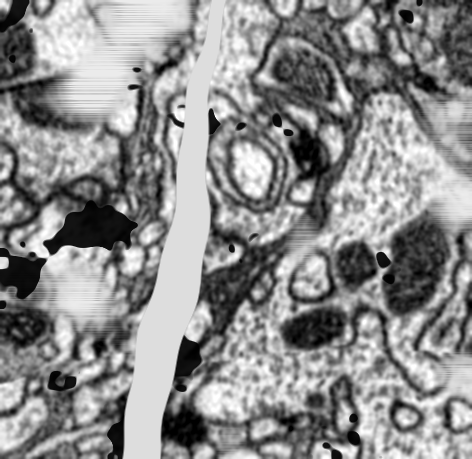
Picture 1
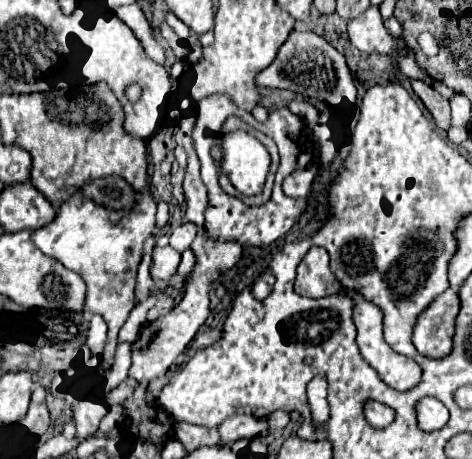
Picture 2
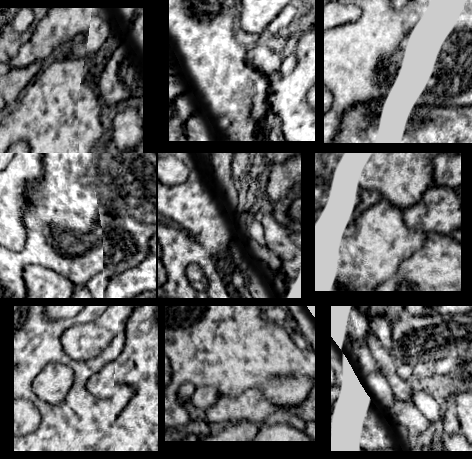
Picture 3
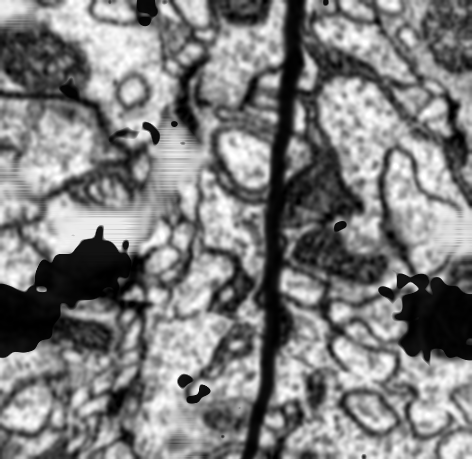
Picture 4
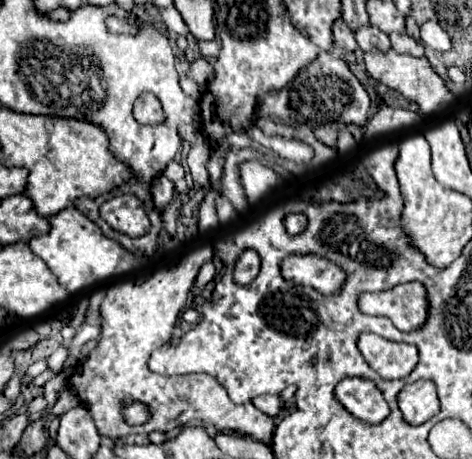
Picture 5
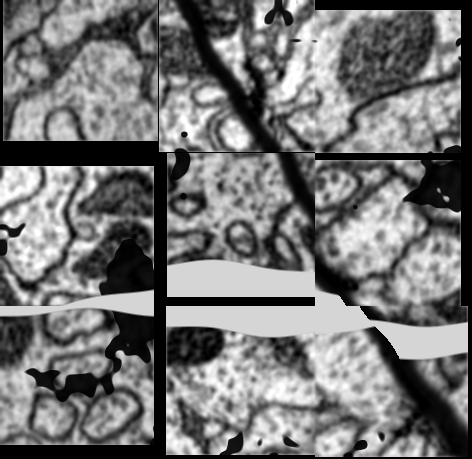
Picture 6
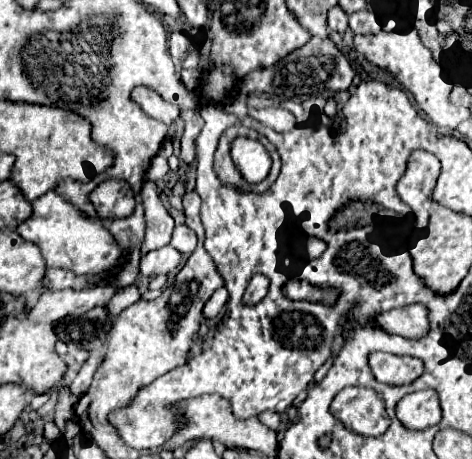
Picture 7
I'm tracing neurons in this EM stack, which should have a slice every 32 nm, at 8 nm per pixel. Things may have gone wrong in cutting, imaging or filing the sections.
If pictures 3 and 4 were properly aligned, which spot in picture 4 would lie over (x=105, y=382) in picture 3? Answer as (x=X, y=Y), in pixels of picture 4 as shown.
(x=379, y=415)

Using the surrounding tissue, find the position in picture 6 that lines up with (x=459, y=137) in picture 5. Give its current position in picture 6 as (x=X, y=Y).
(x=15, y=116)

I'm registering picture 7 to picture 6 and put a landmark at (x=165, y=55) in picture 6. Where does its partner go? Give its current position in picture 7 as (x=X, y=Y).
(x=325, y=81)

